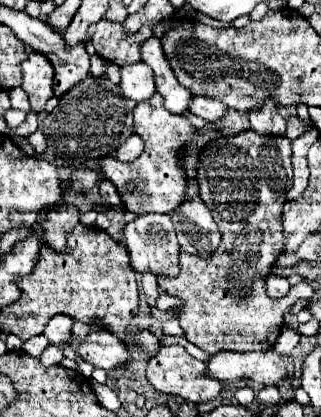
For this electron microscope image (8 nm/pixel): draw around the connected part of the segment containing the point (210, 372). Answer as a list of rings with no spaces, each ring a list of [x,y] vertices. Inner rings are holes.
[[[219,350],[205,362],[205,374],[219,382],[239,382],[249,380],[257,384],[273,384],[287,376],[285,362],[275,350],[267,352],[235,352],[235,350]]]

